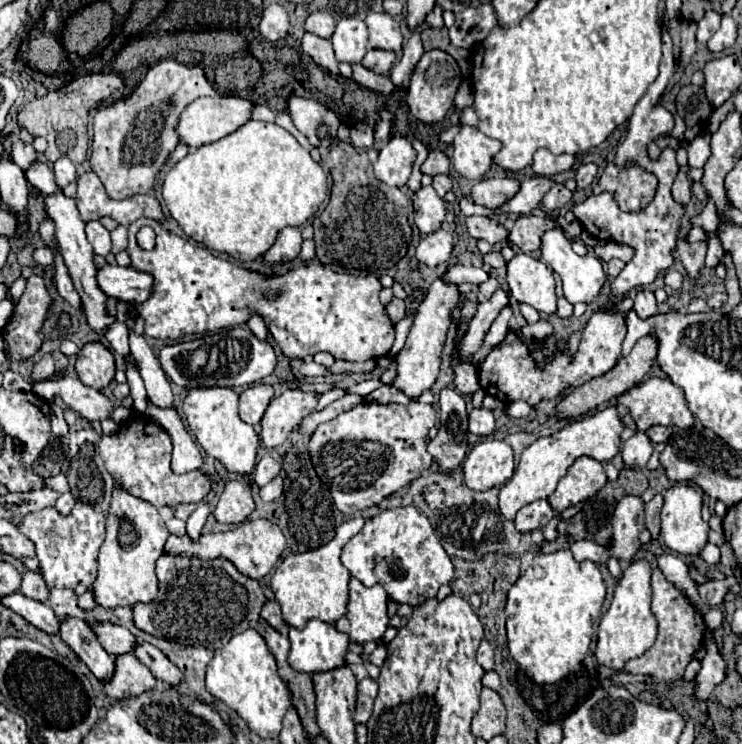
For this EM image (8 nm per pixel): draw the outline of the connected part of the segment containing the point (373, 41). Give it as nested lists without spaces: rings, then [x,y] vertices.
[[[370,12],[366,16],[366,26],[370,32],[369,49],[394,50],[396,54],[402,50],[400,24],[390,14]]]

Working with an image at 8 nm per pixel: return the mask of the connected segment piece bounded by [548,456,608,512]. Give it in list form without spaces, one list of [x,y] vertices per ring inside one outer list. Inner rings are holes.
[[[582,456],[568,468],[566,476],[558,482],[556,490],[548,496],[548,502],[556,512],[560,512],[568,506],[588,500],[606,482],[608,482],[608,478],[606,478],[602,464],[594,458]]]

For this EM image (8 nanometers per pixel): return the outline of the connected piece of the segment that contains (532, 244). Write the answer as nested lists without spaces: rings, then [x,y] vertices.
[[[538,214],[520,216],[516,220],[512,232],[508,234],[508,242],[514,244],[516,248],[520,248],[524,254],[530,254],[540,248],[540,236],[554,226],[556,226],[556,222],[546,216],[538,216]]]

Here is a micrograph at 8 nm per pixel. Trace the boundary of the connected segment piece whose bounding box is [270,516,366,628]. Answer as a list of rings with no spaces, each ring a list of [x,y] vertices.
[[[364,516],[346,520],[338,526],[336,536],[310,552],[304,554],[290,554],[282,560],[282,564],[276,568],[270,588],[276,594],[278,604],[282,606],[284,620],[294,628],[304,628],[312,618],[320,618],[322,622],[334,624],[342,616],[346,616],[346,600],[348,600],[348,582],[350,572],[340,562],[340,552],[348,544],[352,536],[356,536],[366,524]]]

